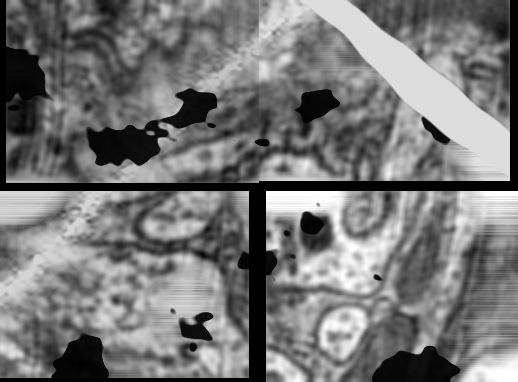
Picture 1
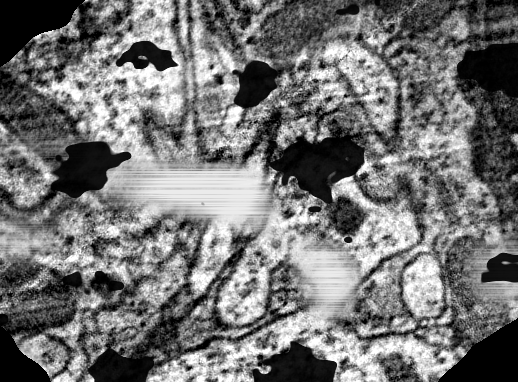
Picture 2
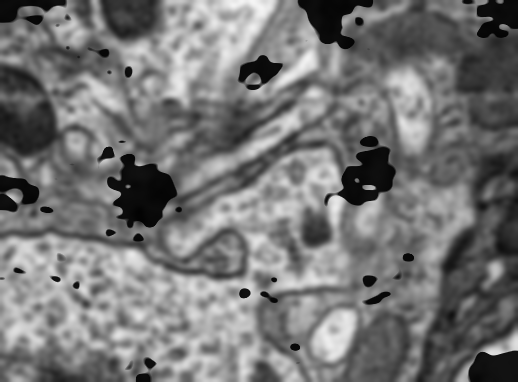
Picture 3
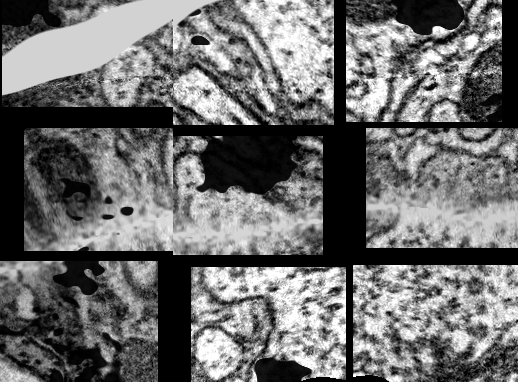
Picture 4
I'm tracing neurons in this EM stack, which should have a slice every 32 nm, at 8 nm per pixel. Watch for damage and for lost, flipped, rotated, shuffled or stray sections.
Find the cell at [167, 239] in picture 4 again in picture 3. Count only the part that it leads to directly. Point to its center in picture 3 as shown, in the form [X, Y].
[371, 206]

